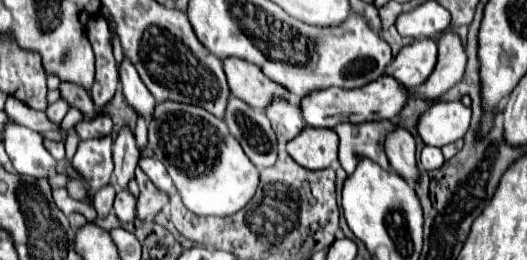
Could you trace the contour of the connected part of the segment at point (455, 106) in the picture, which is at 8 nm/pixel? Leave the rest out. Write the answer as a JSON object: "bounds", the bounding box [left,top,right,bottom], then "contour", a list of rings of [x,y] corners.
{"bounds":[419,101,471,147],"contour":[[[435,101],[419,119],[419,135],[427,145],[443,147],[463,139],[471,125],[471,109],[461,101]]]}

